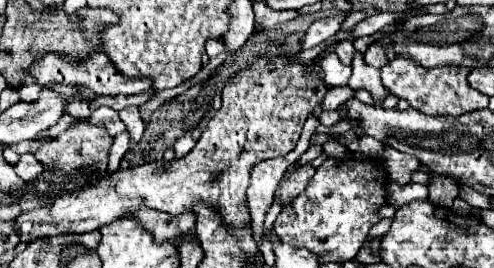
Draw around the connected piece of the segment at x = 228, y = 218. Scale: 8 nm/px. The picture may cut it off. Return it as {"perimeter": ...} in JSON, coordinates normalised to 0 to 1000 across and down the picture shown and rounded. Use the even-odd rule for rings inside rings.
{"perimeter":[[[528,205],[520,213],[504,257],[476,272],[451,325],[451,392],[443,414],[431,422],[419,474],[407,496],[407,519],[399,541],[366,593],[350,601],[310,601],[298,616],[281,616],[269,631],[241,631],[229,653],[213,653],[200,683],[156,713],[156,720],[132,720],[119,743],[107,743],[107,765],[79,772],[67,787],[55,787],[34,810],[34,862],[43,877],[43,899],[63,907],[75,884],[107,884],[119,869],[176,869],[188,854],[200,854],[204,840],[229,832],[233,817],[277,795],[289,765],[314,787],[334,787],[346,802],[362,802],[379,787],[395,750],[411,750],[423,765],[439,765],[447,787],[447,810],[455,840],[468,847],[496,847],[504,840],[504,780],[496,713],[504,698],[504,638],[516,608],[532,593],[553,586],[577,586],[585,563],[597,556],[613,459],[621,451],[621,429],[654,384],[654,362],[662,347],[662,325],[642,265],[617,265],[613,243],[585,235],[577,205]]]}

